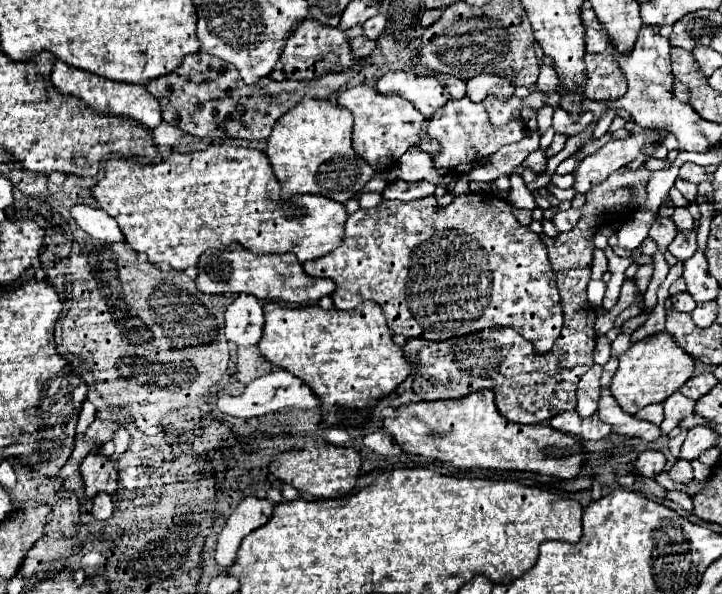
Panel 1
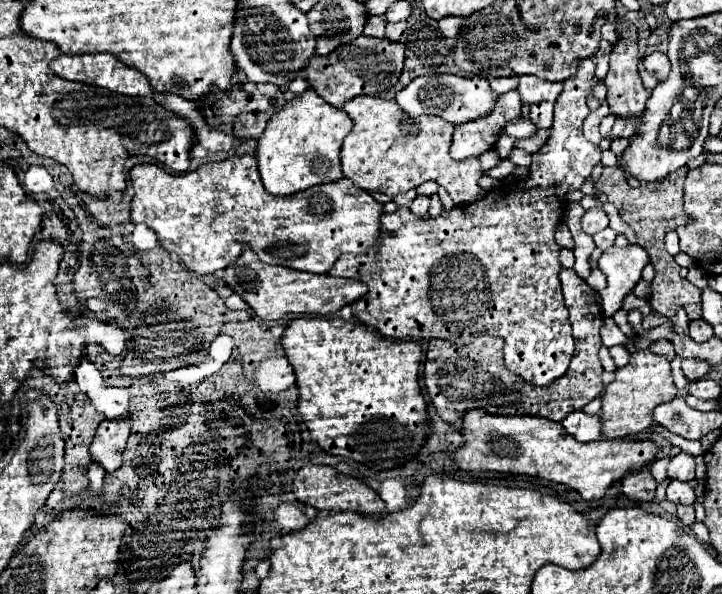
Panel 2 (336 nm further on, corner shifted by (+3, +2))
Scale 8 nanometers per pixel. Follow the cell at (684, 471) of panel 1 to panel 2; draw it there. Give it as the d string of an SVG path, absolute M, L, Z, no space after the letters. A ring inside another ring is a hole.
M670 480L668 490L666 490L666 500L674 502L674 504L694 504L696 496L694 496L694 490L688 482Z

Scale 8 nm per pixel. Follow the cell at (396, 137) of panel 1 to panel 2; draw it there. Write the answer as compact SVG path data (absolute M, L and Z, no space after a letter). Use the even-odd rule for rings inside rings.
M356 96L344 104L344 112L354 120L354 128L342 144L342 172L358 188L396 196L426 180L434 180L448 190L456 206L474 204L486 196L486 190L478 186L478 180L484 174L478 157L456 161L448 154L454 124L448 124L440 116L410 118L396 100L380 96Z

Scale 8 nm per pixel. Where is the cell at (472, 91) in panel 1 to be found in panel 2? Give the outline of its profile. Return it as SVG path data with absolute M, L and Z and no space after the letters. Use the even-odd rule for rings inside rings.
M518 76L518 88L522 104L538 104L538 102L556 102L562 92L562 82L546 82L536 76Z

